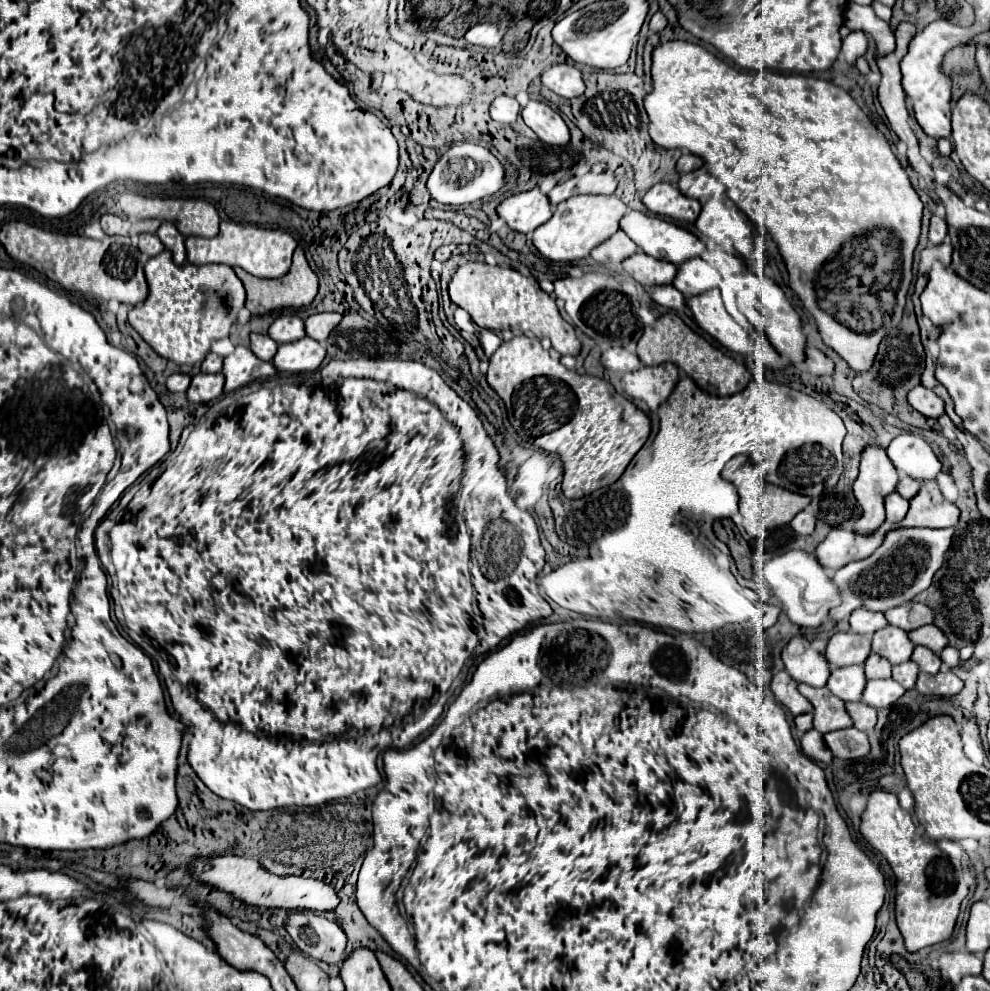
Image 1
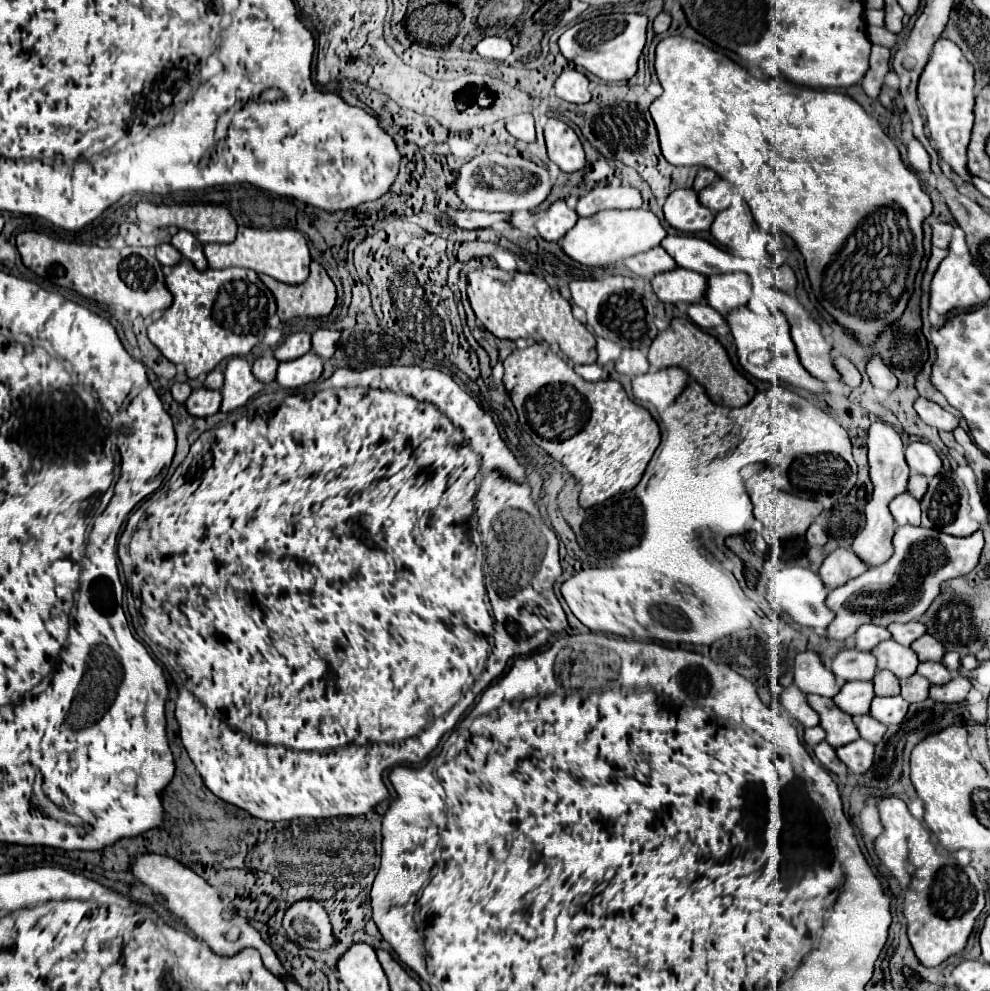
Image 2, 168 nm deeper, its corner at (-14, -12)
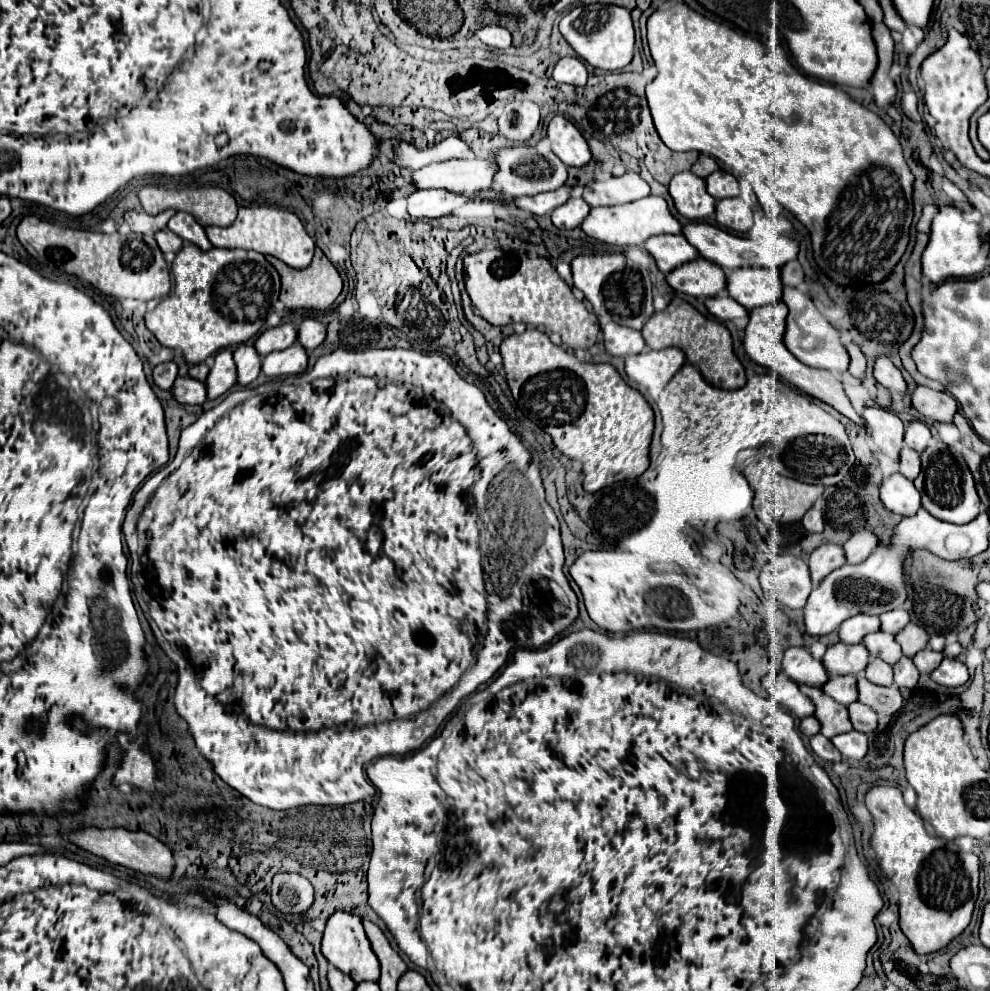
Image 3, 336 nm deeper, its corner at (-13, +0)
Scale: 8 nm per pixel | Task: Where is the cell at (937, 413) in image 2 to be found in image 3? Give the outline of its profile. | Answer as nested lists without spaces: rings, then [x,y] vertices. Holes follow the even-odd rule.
[[[917,386],[913,390],[913,406],[935,422],[951,422],[957,412],[957,402],[951,394],[935,392],[927,386]]]

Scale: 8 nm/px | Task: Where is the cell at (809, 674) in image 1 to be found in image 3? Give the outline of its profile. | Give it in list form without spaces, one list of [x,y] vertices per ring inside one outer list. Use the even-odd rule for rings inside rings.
[[[795,646],[785,650],[783,656],[783,672],[793,678],[797,684],[809,684],[809,686],[823,686],[829,676],[823,668],[821,660],[815,660],[811,652],[803,646]]]

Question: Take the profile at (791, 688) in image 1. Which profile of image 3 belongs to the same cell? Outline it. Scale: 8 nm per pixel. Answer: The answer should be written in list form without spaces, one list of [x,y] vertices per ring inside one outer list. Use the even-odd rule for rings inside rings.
[[[777,672],[773,678],[771,688],[767,690],[771,694],[771,698],[775,702],[779,702],[781,706],[785,706],[787,710],[791,710],[795,716],[805,718],[813,714],[813,704],[811,700],[807,700],[807,696],[801,694],[799,686],[795,684],[795,680],[791,680],[789,676],[785,676],[785,672]]]

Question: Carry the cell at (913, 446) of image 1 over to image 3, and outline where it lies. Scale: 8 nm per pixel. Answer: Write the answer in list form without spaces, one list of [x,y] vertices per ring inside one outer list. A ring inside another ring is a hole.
[[[915,420],[915,422],[907,424],[907,428],[905,428],[905,444],[909,448],[913,448],[915,452],[923,454],[927,444],[929,444],[929,438],[931,438],[931,432],[923,422]]]

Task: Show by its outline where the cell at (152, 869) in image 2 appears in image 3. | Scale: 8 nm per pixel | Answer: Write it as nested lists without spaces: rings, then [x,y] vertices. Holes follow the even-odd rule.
[[[85,828],[81,832],[75,832],[71,836],[71,840],[77,846],[85,848],[87,852],[91,852],[95,856],[101,856],[101,858],[105,858],[113,864],[127,866],[127,868],[131,868],[135,872],[141,872],[141,874],[157,876],[161,880],[171,880],[173,870],[177,866],[177,860],[173,856],[173,852],[163,842],[159,842],[157,838],[153,838],[147,832],[131,832],[131,830],[125,830],[125,828],[107,828],[107,830]]]

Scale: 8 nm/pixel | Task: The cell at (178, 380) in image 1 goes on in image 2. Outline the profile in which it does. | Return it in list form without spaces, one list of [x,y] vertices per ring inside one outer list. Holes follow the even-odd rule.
[[[174,382],[174,384],[170,386],[172,398],[174,398],[176,402],[180,402],[180,404],[184,404],[184,400],[186,400],[186,396],[188,396],[190,392],[192,392],[190,386],[188,386],[188,384],[182,384],[182,382]]]

